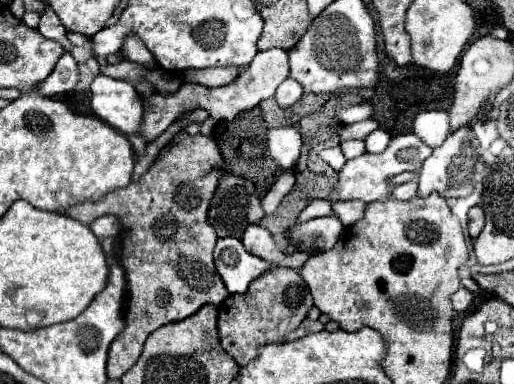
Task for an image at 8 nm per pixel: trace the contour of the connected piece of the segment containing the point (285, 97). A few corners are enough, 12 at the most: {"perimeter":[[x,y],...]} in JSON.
{"perimeter":[[286,78],[274,98],[280,108],[294,106],[300,100],[302,86]]}

